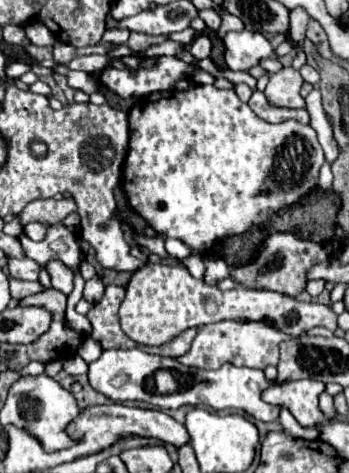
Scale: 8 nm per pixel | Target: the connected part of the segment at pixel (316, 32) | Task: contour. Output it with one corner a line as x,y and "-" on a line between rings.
310,17
310,21
308,21
306,37
308,37
312,43
320,45
320,53
322,53
326,59
330,59
330,57
332,57
332,49
330,49
330,43
328,43
326,31
324,31
324,29
322,29
322,25
320,25
316,19
312,19
312,17

